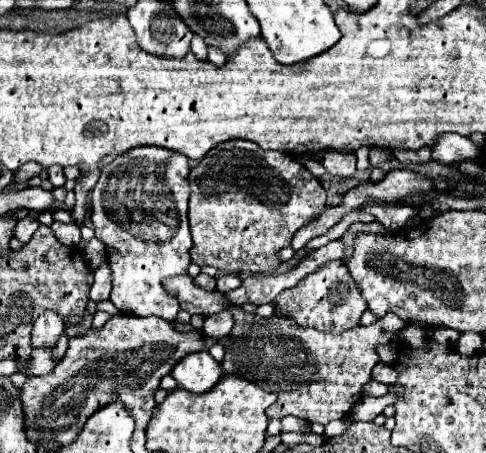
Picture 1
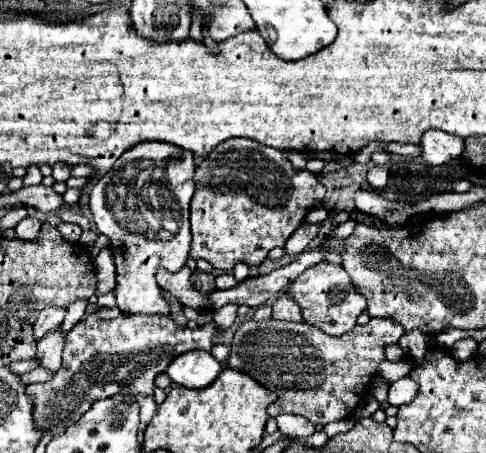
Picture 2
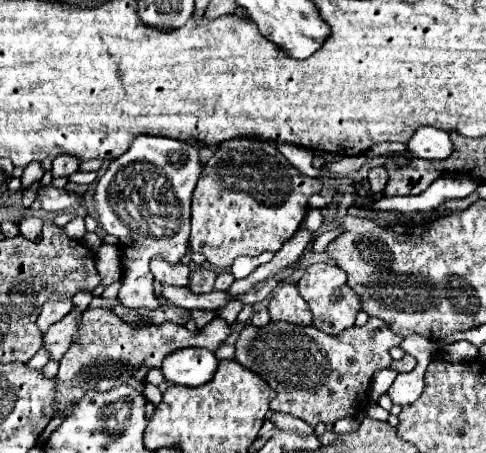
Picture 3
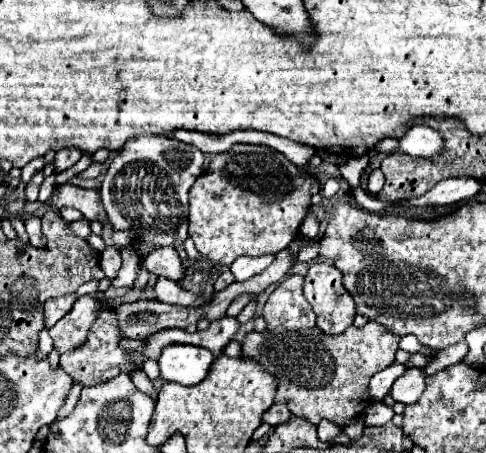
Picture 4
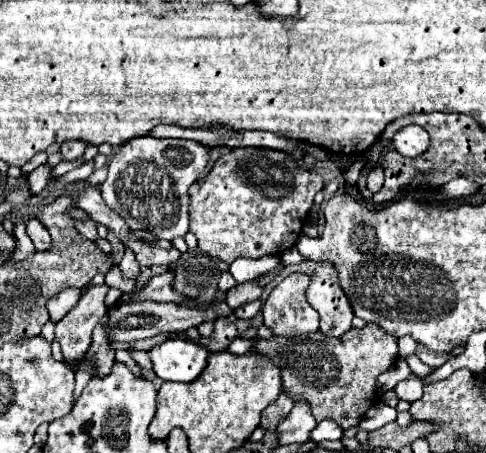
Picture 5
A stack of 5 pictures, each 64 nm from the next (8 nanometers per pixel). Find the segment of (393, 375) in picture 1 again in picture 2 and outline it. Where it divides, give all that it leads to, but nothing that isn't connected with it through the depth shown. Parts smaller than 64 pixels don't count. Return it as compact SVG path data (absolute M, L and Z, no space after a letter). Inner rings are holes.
M400 360L400 362L384 362L376 376L382 376L386 382L394 382L398 378L404 378L412 368L410 360Z

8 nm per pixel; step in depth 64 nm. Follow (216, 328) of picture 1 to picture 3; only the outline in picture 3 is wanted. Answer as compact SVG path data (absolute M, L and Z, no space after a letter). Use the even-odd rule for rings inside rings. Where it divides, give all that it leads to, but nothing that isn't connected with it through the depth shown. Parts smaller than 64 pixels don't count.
M228 302L224 308L220 308L220 312L218 312L218 318L226 320L228 324L234 324L234 322L236 322L236 316L238 316L238 312L242 310L242 306L244 306L244 304L240 304L240 302Z

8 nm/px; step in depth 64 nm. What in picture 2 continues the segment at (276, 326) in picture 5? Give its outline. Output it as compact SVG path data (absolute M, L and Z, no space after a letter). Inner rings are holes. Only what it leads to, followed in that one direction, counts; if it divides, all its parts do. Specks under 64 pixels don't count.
M280 292L278 300L272 304L272 310L274 310L272 318L276 318L276 320L290 320L290 322L300 322L302 320L300 306L294 300L290 300L284 292Z

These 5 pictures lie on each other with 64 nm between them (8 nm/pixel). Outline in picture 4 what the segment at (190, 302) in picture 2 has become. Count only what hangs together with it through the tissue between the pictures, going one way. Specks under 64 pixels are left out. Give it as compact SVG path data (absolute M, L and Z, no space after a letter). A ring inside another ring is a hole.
M158 248L158 250L150 252L146 256L144 264L156 276L162 276L162 278L168 278L168 280L174 280L174 282L180 282L184 278L182 262L172 248Z

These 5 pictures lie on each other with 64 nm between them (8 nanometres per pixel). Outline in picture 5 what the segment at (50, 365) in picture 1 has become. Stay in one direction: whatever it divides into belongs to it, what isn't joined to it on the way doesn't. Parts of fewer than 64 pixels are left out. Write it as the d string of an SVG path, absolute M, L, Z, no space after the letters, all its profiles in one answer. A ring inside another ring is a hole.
M92 286L84 290L76 308L72 308L72 312L68 312L68 316L64 316L64 320L56 324L54 340L60 342L62 354L70 364L80 362L90 348L92 330L98 320L108 312L104 304L106 292L108 286Z

